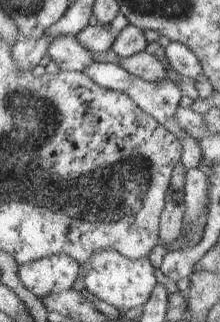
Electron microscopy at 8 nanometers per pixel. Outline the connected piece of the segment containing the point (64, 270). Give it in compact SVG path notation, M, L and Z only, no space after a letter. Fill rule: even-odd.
M68 255L44 257L17 268L20 283L41 300L70 290L79 275L83 275L83 265Z

